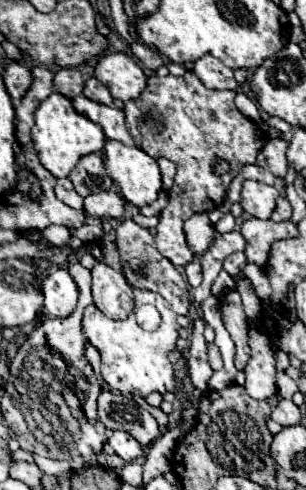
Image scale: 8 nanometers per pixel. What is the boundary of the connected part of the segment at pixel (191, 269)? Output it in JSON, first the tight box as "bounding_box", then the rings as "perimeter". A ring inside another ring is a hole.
{"bounding_box":[186,260,202,288],"perimeter":[[[192,260],[188,266],[186,266],[186,276],[188,276],[188,282],[192,288],[200,286],[202,282],[202,270],[200,270],[200,260]]]}

